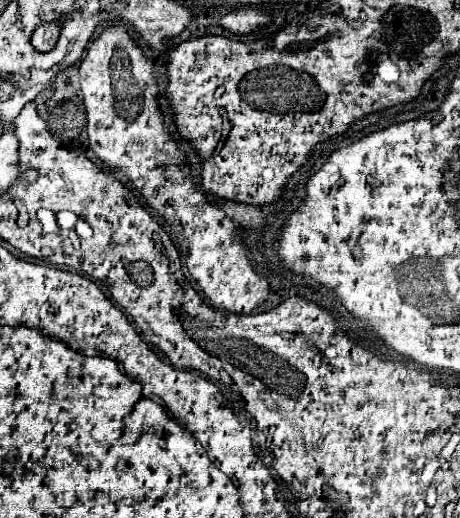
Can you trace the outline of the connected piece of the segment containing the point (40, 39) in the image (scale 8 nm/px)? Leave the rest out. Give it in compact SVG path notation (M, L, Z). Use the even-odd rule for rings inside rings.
M41 24L31 36L31 44L41 52L49 52L51 46L55 46L57 38L59 38L57 24Z

